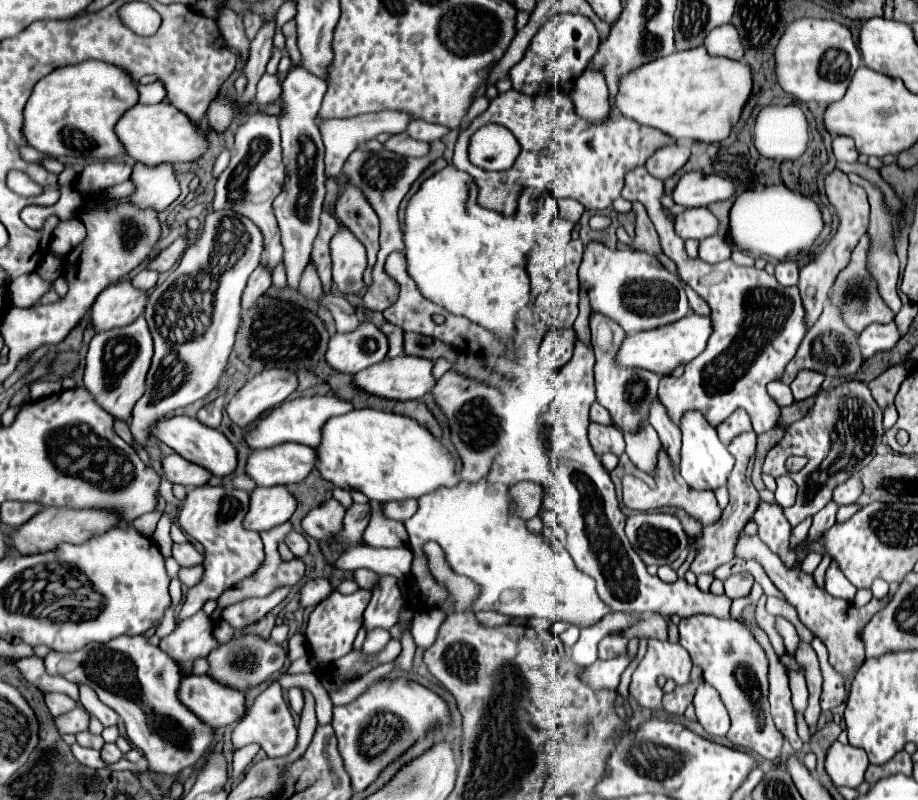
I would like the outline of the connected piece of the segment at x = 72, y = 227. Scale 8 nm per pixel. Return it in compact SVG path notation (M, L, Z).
M69 218L65 222L59 222L59 226L53 230L49 254L63 258L67 252L71 252L83 240L85 240L85 226L83 226L81 220Z

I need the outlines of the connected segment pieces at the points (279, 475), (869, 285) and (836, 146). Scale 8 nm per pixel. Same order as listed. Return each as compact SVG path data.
M285 442L273 448L255 450L247 460L247 474L257 486L297 484L317 466L317 452L311 446Z
M865 234L863 240L859 240L859 244L855 246L855 252L851 254L851 262L839 272L835 284L829 292L829 298L843 310L843 318L847 320L847 326L851 326L851 328L857 328L857 312L863 312L865 324L871 324L871 322L887 324L895 318L895 314L889 310L889 306L879 298L875 280L867 272L867 248L869 248L869 236Z
M837 136L833 140L833 154L835 154L837 162L851 162L853 164L859 158L859 152L849 136Z

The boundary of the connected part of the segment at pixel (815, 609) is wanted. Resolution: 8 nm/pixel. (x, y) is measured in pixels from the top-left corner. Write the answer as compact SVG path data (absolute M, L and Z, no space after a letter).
M741 534L739 538L739 544L737 544L737 556L739 558L745 558L745 560L757 560L767 576L771 578L771 582L779 588L779 592L785 596L785 600L795 606L797 614L799 614L799 620L815 634L823 640L823 644L827 646L829 650L829 662L831 666L843 674L847 678L847 688L851 686L851 672L855 666L859 666L863 660L865 660L865 652L863 652L863 642L859 640L859 632L863 630L863 626L867 624L867 620L871 620L871 616L883 608L887 604L887 598L883 598L881 602L879 600L871 600L867 606L863 608L853 608L849 602L845 600L837 600L837 598L831 598L827 592L819 590L815 586L815 580L813 576L803 576L801 570L787 570L783 566L783 562L779 560L779 556L775 556L767 546L761 544L761 540L757 536L745 536Z

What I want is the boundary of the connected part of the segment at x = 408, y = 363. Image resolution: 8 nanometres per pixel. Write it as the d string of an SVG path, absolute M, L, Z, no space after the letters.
M401 354L397 358L385 358L379 364L373 364L371 368L365 368L363 372L355 374L355 384L363 388L365 392L377 394L381 398L391 398L391 400L417 400L429 394L437 380L433 376L433 360L419 358L419 356L407 356Z

